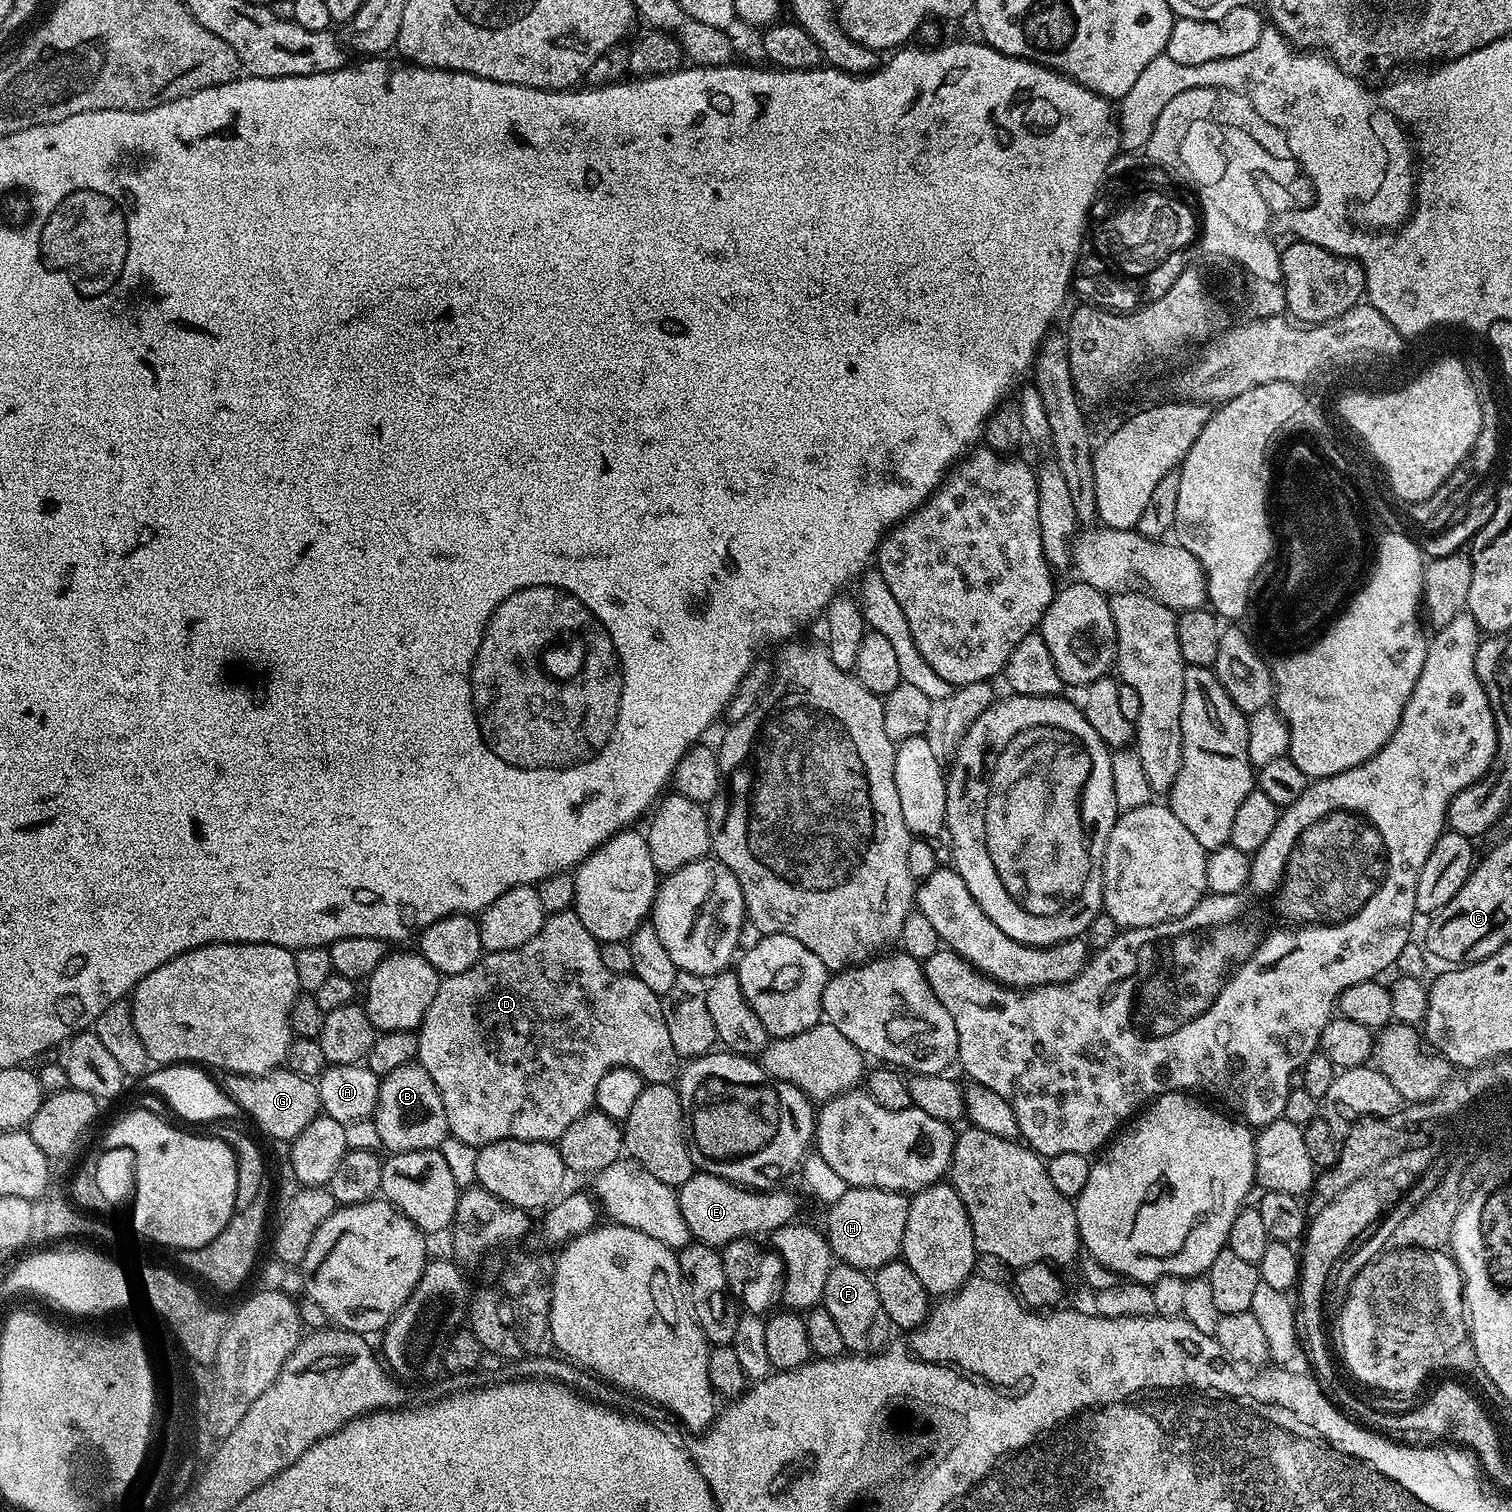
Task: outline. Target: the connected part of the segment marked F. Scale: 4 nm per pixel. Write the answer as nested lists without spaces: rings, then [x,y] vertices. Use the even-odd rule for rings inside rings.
[[[848,1264],[833,1265],[826,1278],[822,1306],[833,1315],[847,1351],[869,1355],[881,1351],[887,1345],[892,1325],[885,1310],[882,1309],[882,1302],[878,1299],[878,1292],[874,1288],[869,1273],[862,1272]]]

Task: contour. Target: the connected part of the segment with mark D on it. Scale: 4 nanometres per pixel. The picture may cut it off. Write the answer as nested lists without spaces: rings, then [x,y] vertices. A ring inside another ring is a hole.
[[[575,911],[554,912],[545,919],[542,930],[538,930],[538,934],[530,938],[530,942],[522,942],[522,946],[514,950],[484,952],[479,962],[470,966],[470,970],[441,979],[438,994],[434,994],[434,1002],[430,1002],[430,1010],[426,1010],[416,1032],[418,1038],[416,1060],[427,1070],[430,1078],[434,1078],[434,1086],[438,1086],[438,1094],[442,1094],[442,1106],[452,1138],[460,1139],[477,1150],[499,1140],[551,1144],[559,1141],[562,1134],[566,1134],[570,1122],[582,1118],[582,1114],[593,1111],[598,1082],[602,1082],[602,1074],[606,1074],[612,1068],[632,1068],[648,1084],[672,1084],[677,1079],[678,1055],[662,1016],[660,999],[661,997],[656,996],[654,990],[650,990],[650,986],[646,986],[646,982],[642,982],[637,976],[631,974],[623,976],[606,970],[606,965],[602,963],[600,944],[590,934],[590,930],[582,926]]]

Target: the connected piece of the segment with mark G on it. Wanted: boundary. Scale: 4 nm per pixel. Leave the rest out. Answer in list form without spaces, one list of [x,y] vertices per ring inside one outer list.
[[[287,1066],[275,1068],[273,1072],[269,1072],[266,1076],[237,1076],[235,1074],[228,1074],[223,1079],[222,1087],[228,1093],[229,1098],[236,1101],[239,1111],[244,1116],[245,1114],[248,1115],[270,1139],[280,1140],[276,1142],[296,1140],[298,1134],[302,1134],[302,1130],[306,1130],[306,1126],[310,1126],[310,1122],[314,1122],[314,1118],[321,1115],[320,1095],[316,1089],[317,1081],[302,1074],[294,1074]]]

